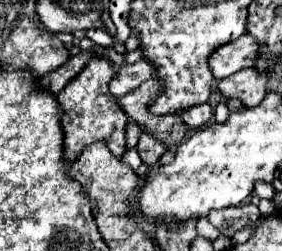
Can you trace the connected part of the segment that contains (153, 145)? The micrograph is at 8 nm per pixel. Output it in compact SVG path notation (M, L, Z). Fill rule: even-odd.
M142 135L142 137L138 139L136 149L138 149L138 155L140 155L142 163L144 163L144 165L150 165L150 167L152 167L154 163L158 163L158 159L166 153L166 147L162 147L160 143L156 143L156 139L150 139L150 137L146 137L146 135Z

